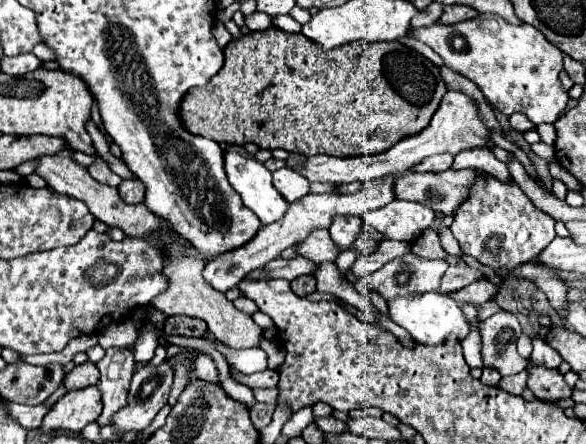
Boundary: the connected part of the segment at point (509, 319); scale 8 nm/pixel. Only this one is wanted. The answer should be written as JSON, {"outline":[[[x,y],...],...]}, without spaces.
{"outline":[[[498,311],[492,317],[484,319],[480,323],[480,335],[482,335],[482,357],[484,357],[484,365],[486,367],[494,367],[500,371],[502,377],[508,375],[516,375],[520,371],[526,369],[526,359],[518,355],[516,351],[516,339],[520,337],[520,323],[518,323],[518,315],[512,311]]]}

